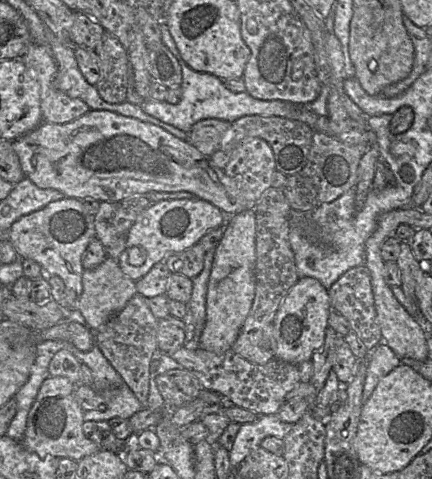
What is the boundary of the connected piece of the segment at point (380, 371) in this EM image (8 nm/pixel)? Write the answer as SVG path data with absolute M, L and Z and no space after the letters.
M378 344L372 350L368 350L362 404L369 399L378 382L400 364L400 358L387 344Z

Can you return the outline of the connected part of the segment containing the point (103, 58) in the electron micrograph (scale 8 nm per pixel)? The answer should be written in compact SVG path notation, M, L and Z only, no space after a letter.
M105 31L95 49L99 57L100 79L96 88L102 99L111 104L127 101L129 61L127 50L119 39Z

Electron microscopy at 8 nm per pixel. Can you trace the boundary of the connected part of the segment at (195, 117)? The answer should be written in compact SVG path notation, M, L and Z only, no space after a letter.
M162 25L160 28L163 43L177 58L182 69L182 100L178 104L171 104L167 101L148 99L142 105L145 113L187 133L200 120L216 118L234 122L247 115L279 116L298 120L308 124L314 130L314 125L319 116L307 106L296 105L289 101L260 100L251 96L247 91L234 93L225 86L224 81L219 77L210 73L195 71L182 58L167 25Z

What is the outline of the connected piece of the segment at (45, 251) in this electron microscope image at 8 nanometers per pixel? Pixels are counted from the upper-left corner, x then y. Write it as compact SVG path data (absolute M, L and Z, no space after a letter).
M67 197L19 218L7 233L18 257L35 261L46 276L56 275L63 280L68 298L75 301L75 308L83 290L82 257L95 236L94 216L87 213L81 200Z

